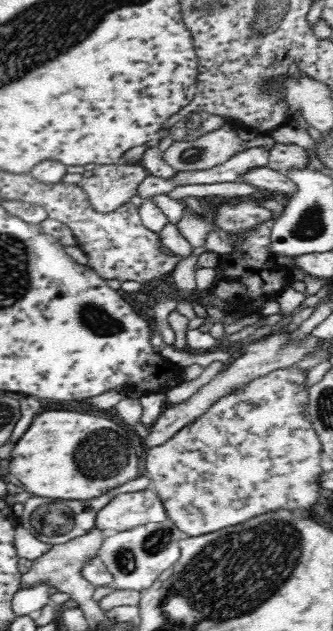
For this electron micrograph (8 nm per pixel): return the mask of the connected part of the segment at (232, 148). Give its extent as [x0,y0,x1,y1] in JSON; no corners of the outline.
[163,122,274,172]

